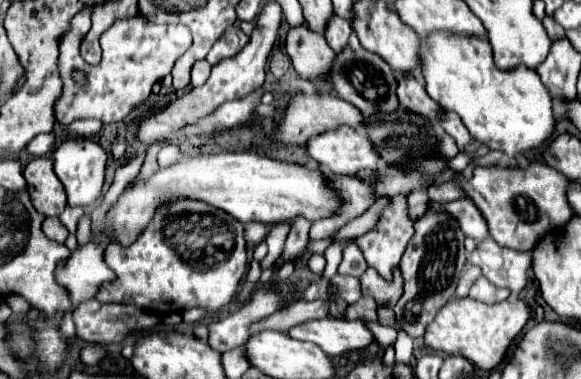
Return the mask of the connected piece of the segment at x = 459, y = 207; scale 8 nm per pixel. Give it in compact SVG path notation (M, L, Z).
M461 198L455 202L447 202L447 204L439 204L439 202L431 202L431 208L437 208L441 212L449 212L451 216L455 216L461 224L461 230L471 236L473 240L485 240L489 238L489 226L485 224L485 218L481 216L481 212L477 212L477 206L473 204L473 200L469 198Z

